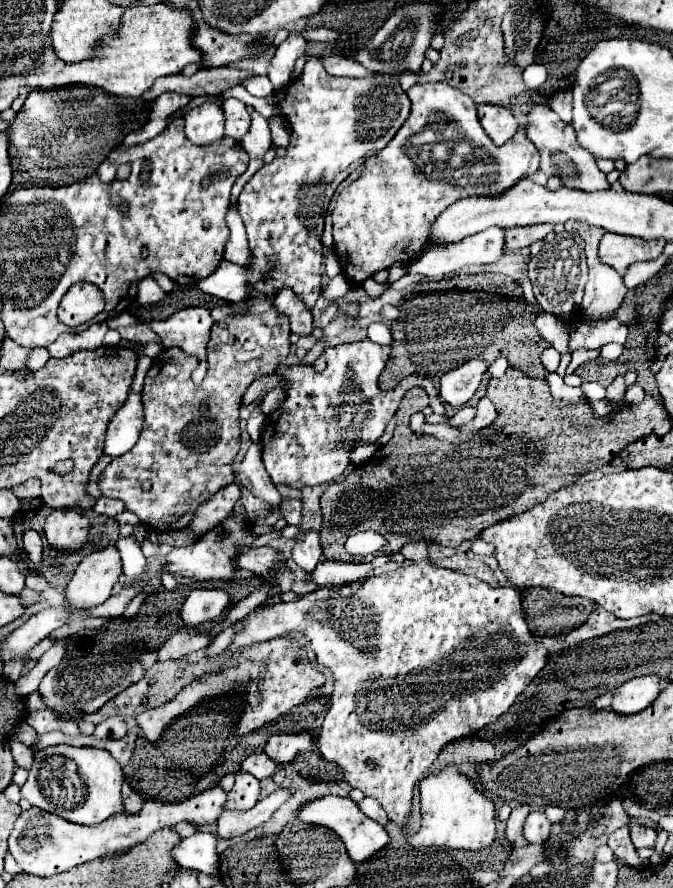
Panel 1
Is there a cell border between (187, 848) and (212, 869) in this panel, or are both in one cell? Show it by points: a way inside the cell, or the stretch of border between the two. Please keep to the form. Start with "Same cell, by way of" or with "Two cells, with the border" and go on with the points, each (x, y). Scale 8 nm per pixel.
Same cell, by way of (198, 859)

